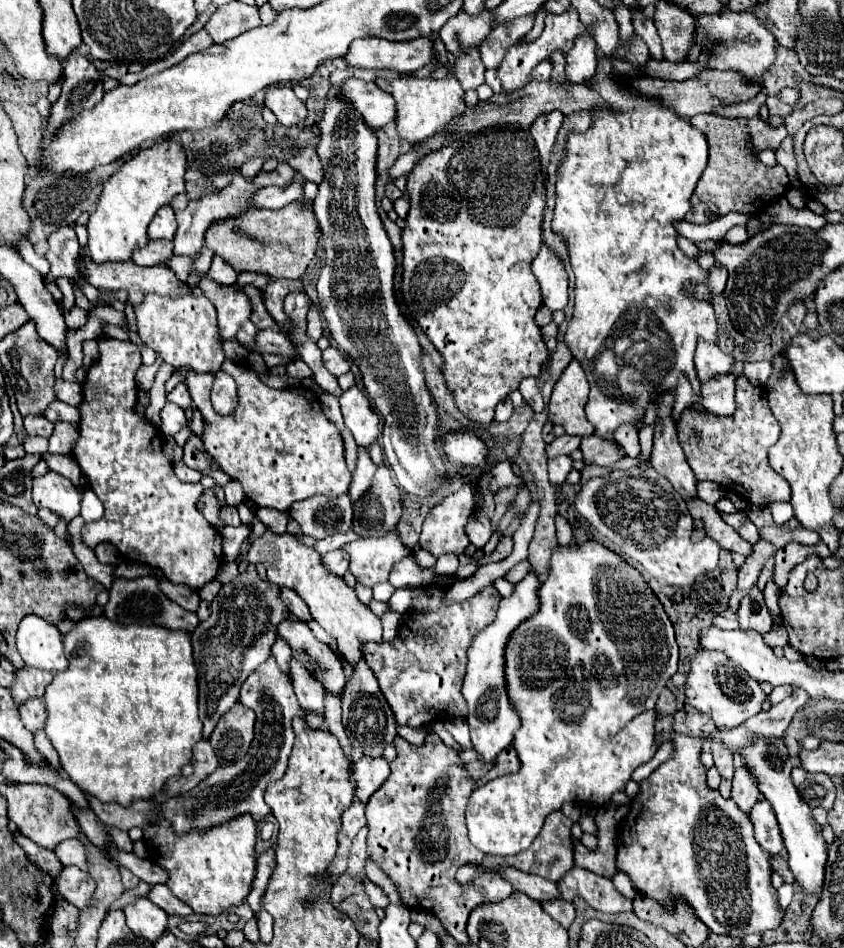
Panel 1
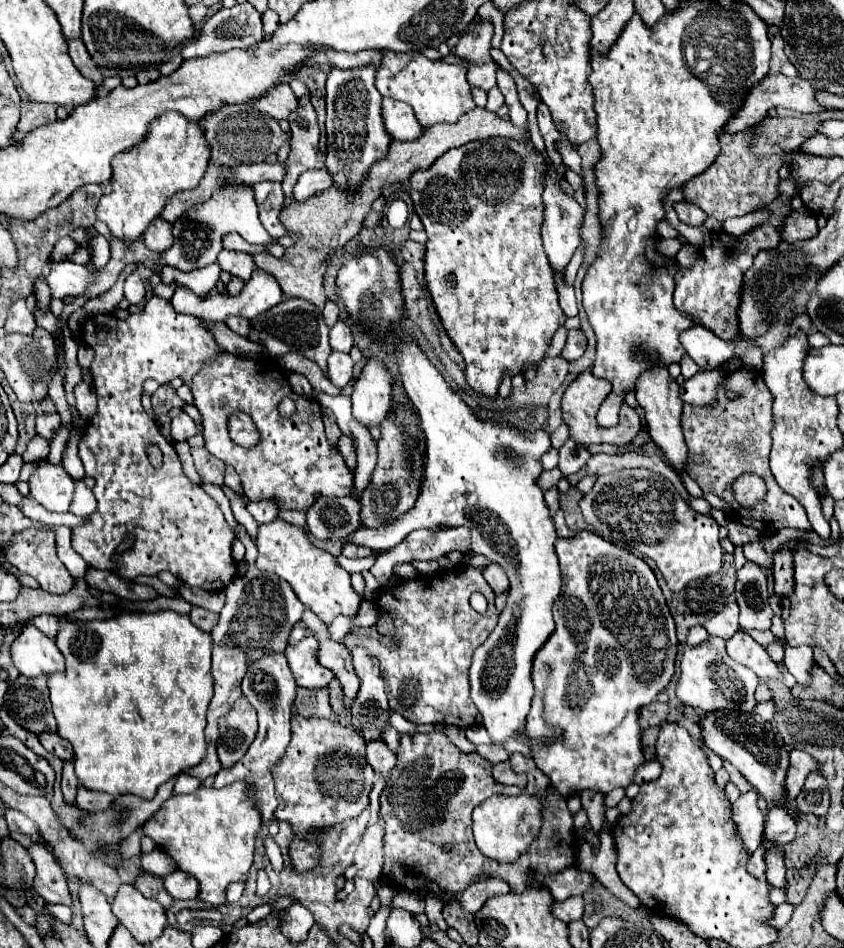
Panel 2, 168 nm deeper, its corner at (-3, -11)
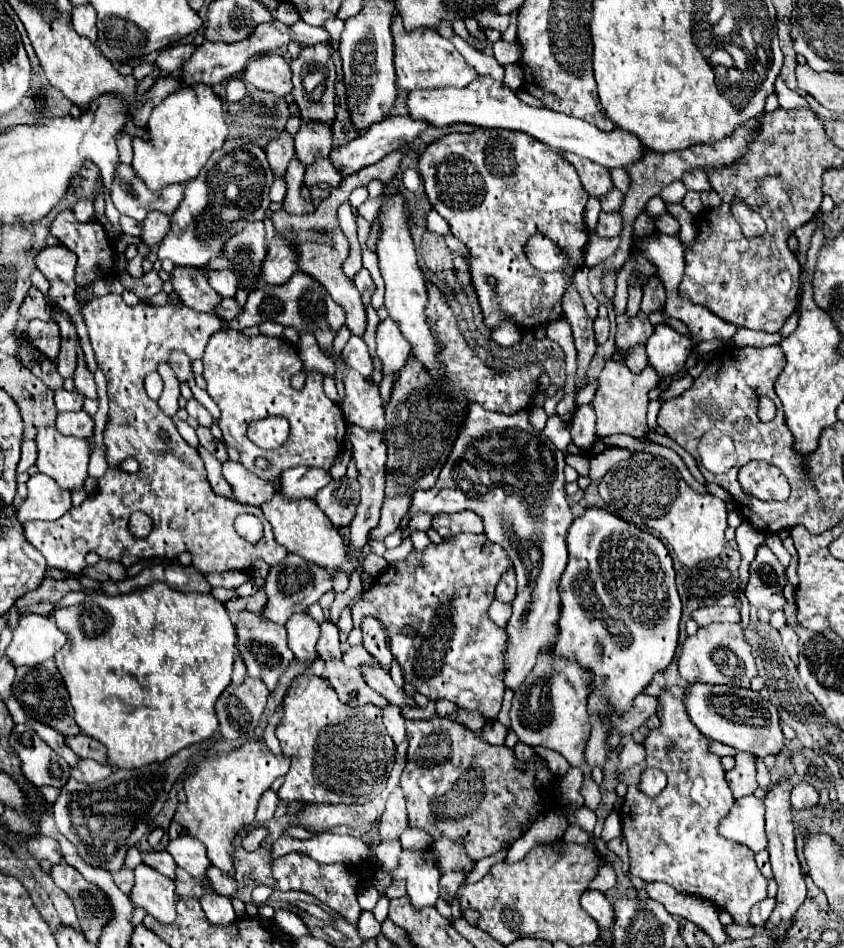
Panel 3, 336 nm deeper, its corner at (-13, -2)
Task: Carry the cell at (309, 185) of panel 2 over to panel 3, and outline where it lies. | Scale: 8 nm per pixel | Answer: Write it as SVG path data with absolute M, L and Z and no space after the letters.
M407 114L407 116L389 116L387 120L381 120L381 122L373 124L373 126L369 128L369 132L363 134L361 138L355 138L353 142L331 150L329 158L331 158L333 166L337 168L337 172L339 172L341 176L349 176L349 174L359 172L361 168L365 168L365 166L369 166L369 164L379 162L379 158L387 156L389 152L399 150L399 148L403 148L405 144L413 142L415 136L419 136L419 132L423 132L423 128L429 128L429 124L423 122L423 120L411 120L409 114Z

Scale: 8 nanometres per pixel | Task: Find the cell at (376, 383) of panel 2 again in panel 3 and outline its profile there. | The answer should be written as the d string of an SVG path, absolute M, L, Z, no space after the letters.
M389 316L377 326L377 354L383 362L383 372L399 372L411 354L411 344L403 340L399 324Z

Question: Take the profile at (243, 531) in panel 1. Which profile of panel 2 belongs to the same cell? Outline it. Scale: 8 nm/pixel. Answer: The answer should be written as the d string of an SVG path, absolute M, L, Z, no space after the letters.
M253 501L253 503L247 503L247 511L253 515L253 519L257 523L271 523L277 519L277 505L271 503L271 501Z

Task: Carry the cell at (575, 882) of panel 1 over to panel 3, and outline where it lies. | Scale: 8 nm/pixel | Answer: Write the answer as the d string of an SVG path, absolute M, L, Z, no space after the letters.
M603 866L603 868L597 872L595 880L589 884L589 888L599 890L599 892L607 892L609 888L613 888L613 886L615 886L615 882L617 882L615 870L613 870L611 866Z

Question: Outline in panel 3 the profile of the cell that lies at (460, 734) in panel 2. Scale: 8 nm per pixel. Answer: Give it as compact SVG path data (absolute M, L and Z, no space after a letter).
M497 720L487 722L487 724L483 726L483 730L481 730L483 738L485 738L485 740L489 740L491 744L503 744L503 742L505 742L507 732L509 732L509 728L507 728L507 726L503 726L503 724L501 724L501 722L497 722Z

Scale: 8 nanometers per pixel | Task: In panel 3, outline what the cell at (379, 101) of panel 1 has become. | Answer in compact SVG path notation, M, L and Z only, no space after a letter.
M477 76L473 84L467 84L467 88L431 88L431 90L411 90L409 92L409 112L413 118L423 118L433 126L451 126L451 124L473 124L473 126L485 126L485 128L509 128L519 130L535 140L551 146L553 150L573 152L579 156L585 156L597 164L603 164L607 168L625 168L629 164L635 164L643 160L647 148L643 148L641 140L637 136L631 136L631 132L623 132L621 128L613 132L601 132L593 124L571 118L567 114L559 114L547 108L535 108L523 104L511 88L507 88L503 82L497 82L489 76Z

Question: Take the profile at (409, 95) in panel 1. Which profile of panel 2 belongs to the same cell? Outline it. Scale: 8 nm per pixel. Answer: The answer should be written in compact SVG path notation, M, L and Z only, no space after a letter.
M383 51L383 65L377 71L377 89L381 95L405 101L413 107L421 127L433 127L437 123L457 123L461 115L475 109L471 89L465 79L465 71L459 65L431 61L421 53L393 53Z

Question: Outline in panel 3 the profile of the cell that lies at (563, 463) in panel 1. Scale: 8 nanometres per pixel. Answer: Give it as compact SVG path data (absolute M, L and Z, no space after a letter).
M583 404L575 410L571 420L571 438L579 448L589 448L595 442L595 410L591 404Z

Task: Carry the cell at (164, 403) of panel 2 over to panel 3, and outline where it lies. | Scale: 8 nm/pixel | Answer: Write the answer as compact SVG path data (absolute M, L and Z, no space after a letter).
M171 352L169 364L171 364L171 368L175 370L177 378L179 378L181 382L187 382L187 376L189 376L189 372L191 372L191 360L189 360L189 356L187 356L185 352Z

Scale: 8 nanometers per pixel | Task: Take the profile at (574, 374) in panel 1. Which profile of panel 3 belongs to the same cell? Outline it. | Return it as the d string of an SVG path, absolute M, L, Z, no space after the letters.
M607 360L603 372L599 374L599 390L597 390L595 400L593 400L595 414L597 414L597 436L629 434L635 438L643 438L647 432L649 392L653 388L659 388L659 386L661 386L659 374L649 364L639 374L633 374L625 366L625 362Z

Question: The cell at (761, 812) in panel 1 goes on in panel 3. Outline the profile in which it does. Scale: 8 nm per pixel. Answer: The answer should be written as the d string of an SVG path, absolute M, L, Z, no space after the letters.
M797 782L791 790L791 806L793 808L811 808L819 802L819 792L811 784Z

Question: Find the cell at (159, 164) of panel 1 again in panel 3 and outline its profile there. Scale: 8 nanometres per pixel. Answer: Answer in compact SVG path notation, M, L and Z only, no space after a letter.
M207 84L185 86L163 98L151 112L147 122L151 142L133 140L133 168L137 176L151 188L163 188L175 182L187 182L199 176L213 150L219 150L227 140L227 124L223 116L223 98Z

